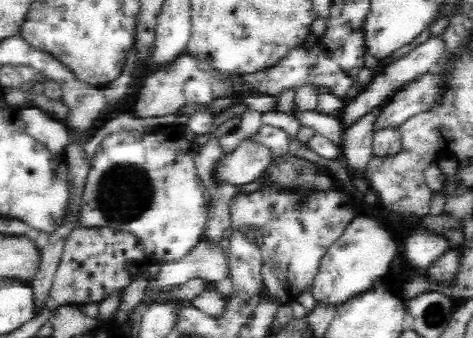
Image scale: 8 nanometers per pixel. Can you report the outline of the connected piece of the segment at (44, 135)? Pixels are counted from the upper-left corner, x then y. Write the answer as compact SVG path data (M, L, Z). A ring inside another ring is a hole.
M25 105L21 108L21 119L25 131L44 143L52 152L64 152L70 143L71 131L62 121L56 120L38 107Z

